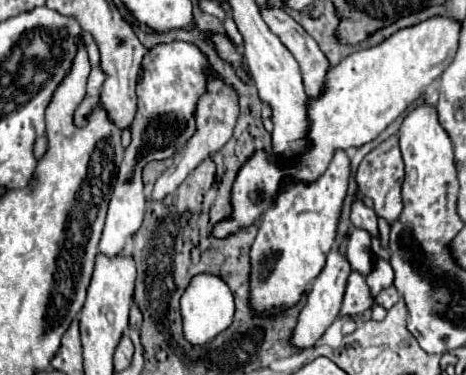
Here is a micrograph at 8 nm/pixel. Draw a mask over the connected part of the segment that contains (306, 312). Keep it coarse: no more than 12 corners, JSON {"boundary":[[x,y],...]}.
{"boundary":[[331,250],[291,342],[311,348],[341,310],[351,266]]}

